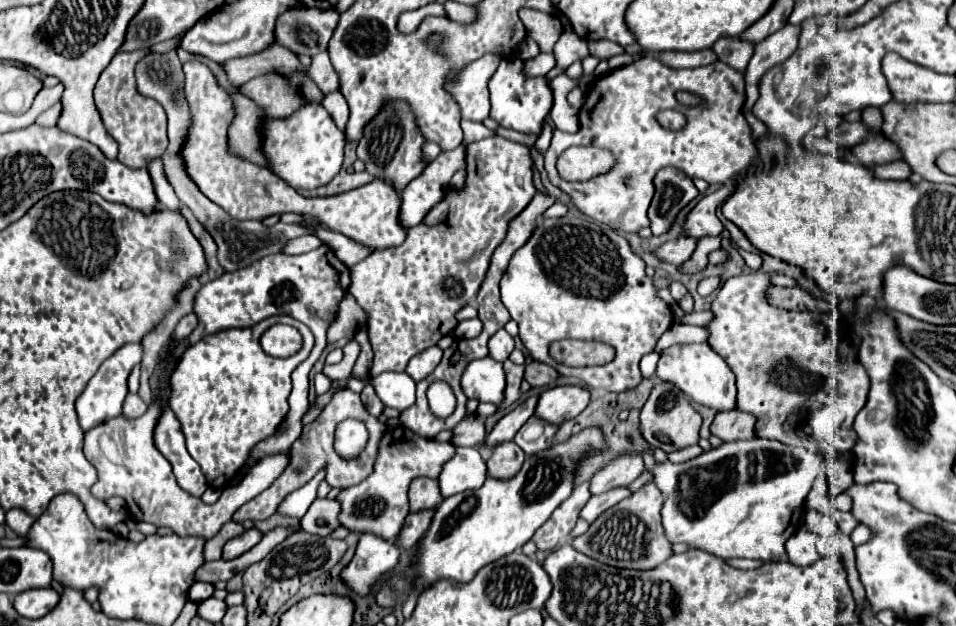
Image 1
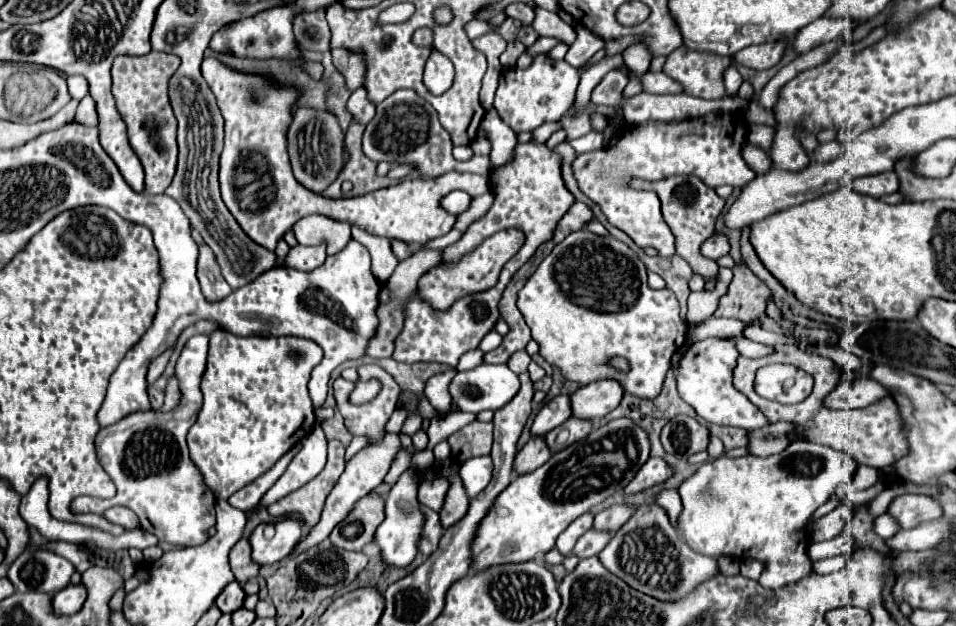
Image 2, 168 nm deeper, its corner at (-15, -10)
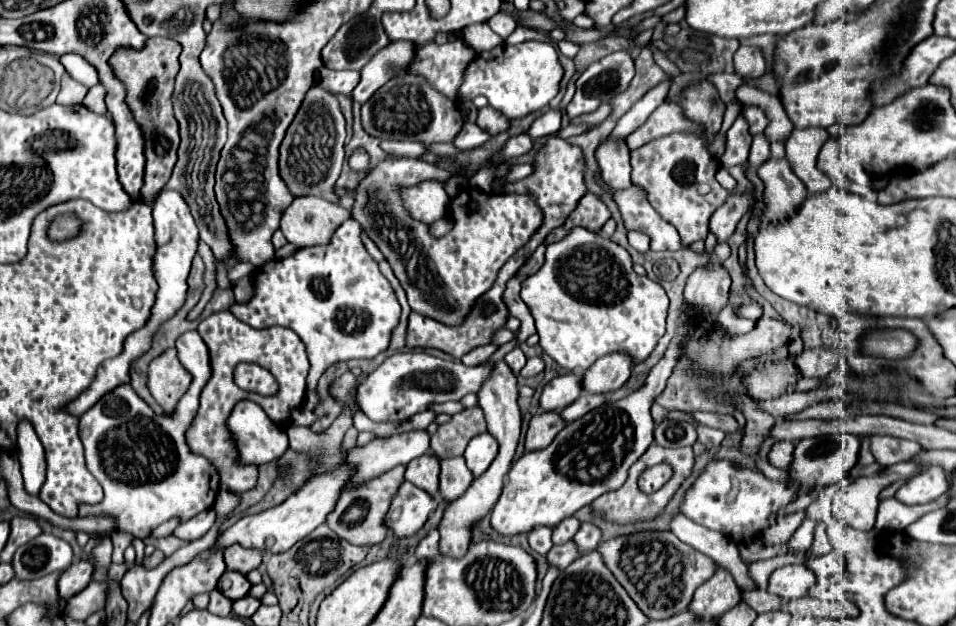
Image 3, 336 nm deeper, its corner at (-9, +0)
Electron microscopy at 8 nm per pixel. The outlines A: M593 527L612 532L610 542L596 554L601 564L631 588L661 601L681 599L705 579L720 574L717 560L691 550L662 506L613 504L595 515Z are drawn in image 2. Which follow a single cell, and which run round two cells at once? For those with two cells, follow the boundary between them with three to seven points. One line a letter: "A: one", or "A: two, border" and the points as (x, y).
A: two, border (638, 507), (626, 521), (612, 533)

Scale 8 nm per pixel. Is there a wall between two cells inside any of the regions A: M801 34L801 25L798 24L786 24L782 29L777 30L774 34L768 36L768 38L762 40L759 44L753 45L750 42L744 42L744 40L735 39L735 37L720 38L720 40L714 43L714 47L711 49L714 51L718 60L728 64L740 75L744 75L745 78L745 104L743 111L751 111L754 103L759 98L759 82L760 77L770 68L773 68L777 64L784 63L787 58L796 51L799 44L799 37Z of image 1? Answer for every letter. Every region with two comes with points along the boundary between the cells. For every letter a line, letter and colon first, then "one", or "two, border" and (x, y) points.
A: two, border (754, 45), (749, 60), (744, 75)

